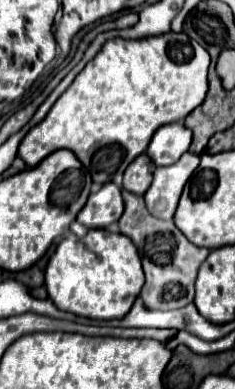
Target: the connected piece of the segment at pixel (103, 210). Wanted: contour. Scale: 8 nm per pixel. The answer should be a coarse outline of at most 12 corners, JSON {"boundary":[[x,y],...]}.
{"boundary":[[110,181],[78,213],[88,229],[104,229],[124,211],[120,187]]}

